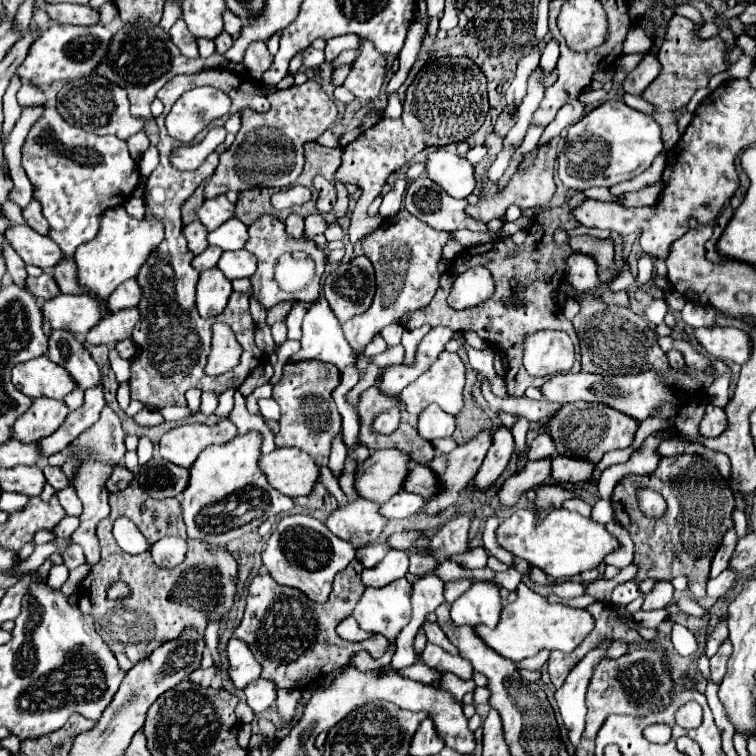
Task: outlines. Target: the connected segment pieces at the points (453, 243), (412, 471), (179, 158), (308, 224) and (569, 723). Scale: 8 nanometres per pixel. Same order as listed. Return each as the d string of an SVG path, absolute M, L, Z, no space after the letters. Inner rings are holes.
M450 236L450 240L444 244L442 256L444 256L446 260L454 260L454 258L458 256L458 252L460 252L460 250L464 250L464 248L462 248L462 244L460 244L458 240L454 240L454 236Z
M408 464L408 474L404 478L404 484L402 484L402 490L404 492L412 492L412 494L418 494L422 496L424 500L428 500L430 496L436 494L438 490L438 482L434 478L434 472L424 466L424 464Z
M212 128L202 142L176 148L176 152L172 152L172 164L176 164L176 168L180 170L196 170L206 160L206 156L214 152L218 144L224 142L224 138L226 138L224 128Z
M313 214L305 218L304 221L304 236L308 239L312 239L318 234L324 233L328 227L327 222L319 214Z
M604 642L602 648L594 648L576 664L576 668L568 674L568 680L564 682L562 688L556 690L556 702L562 714L564 728L568 732L568 738L572 746L576 748L582 732L584 732L584 720L586 720L586 704L584 704L584 692L588 688L588 680L592 678L592 668L602 660L606 648L610 642Z

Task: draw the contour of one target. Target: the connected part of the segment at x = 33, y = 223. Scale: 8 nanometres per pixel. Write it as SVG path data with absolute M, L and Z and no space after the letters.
M32 200L26 208L22 208L22 218L26 220L26 224L30 228L34 228L38 234L48 234L48 222L44 220L42 212L40 212L40 204L36 204L36 200Z

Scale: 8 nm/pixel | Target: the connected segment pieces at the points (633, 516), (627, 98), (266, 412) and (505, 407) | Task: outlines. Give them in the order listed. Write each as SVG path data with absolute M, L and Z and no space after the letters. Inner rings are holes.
M678 454L678 456L662 456L660 464L654 472L640 476L640 474L626 474L622 480L616 484L612 492L612 508L614 508L614 518L620 526L624 526L630 532L630 538L634 542L634 560L632 564L638 566L636 576L632 582L640 584L646 578L658 578L658 580L670 580L674 576L686 576L688 588L696 598L706 596L706 580L708 580L708 568L712 562L712 556L716 554L716 548L720 546L720 540L724 534L734 526L732 522L732 510L734 510L734 494L726 482L726 478L720 476L718 468L714 462L700 454ZM638 486L648 486L664 496L668 502L668 512L660 520L648 520L640 516L636 508L636 488Z
M624 93L623 101L631 108L634 108L635 110L645 114L651 115L654 112L653 106L646 102L641 96L634 96L628 93Z
M260 398L258 400L258 408L260 408L260 412L262 412L264 418L274 418L274 420L280 418L280 408L278 408L278 404L272 398L268 398L268 400Z
M484 382L482 392L484 392L484 398L488 400L490 410L496 412L496 414L508 412L508 414L524 416L530 422L538 422L538 420L548 420L548 416L552 416L552 412L556 412L556 408L552 408L550 402L544 402L544 400L536 402L536 400L530 400L526 396L520 396L520 398L514 398L514 400L500 400L490 392L488 382Z

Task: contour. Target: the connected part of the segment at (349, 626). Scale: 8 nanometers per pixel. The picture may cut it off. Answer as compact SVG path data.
M348 616L340 626L338 626L338 636L342 636L344 640L350 640L350 642L362 642L362 640L366 640L368 636L370 636L370 632L364 632L362 628L358 628L358 622L352 618L352 616Z

